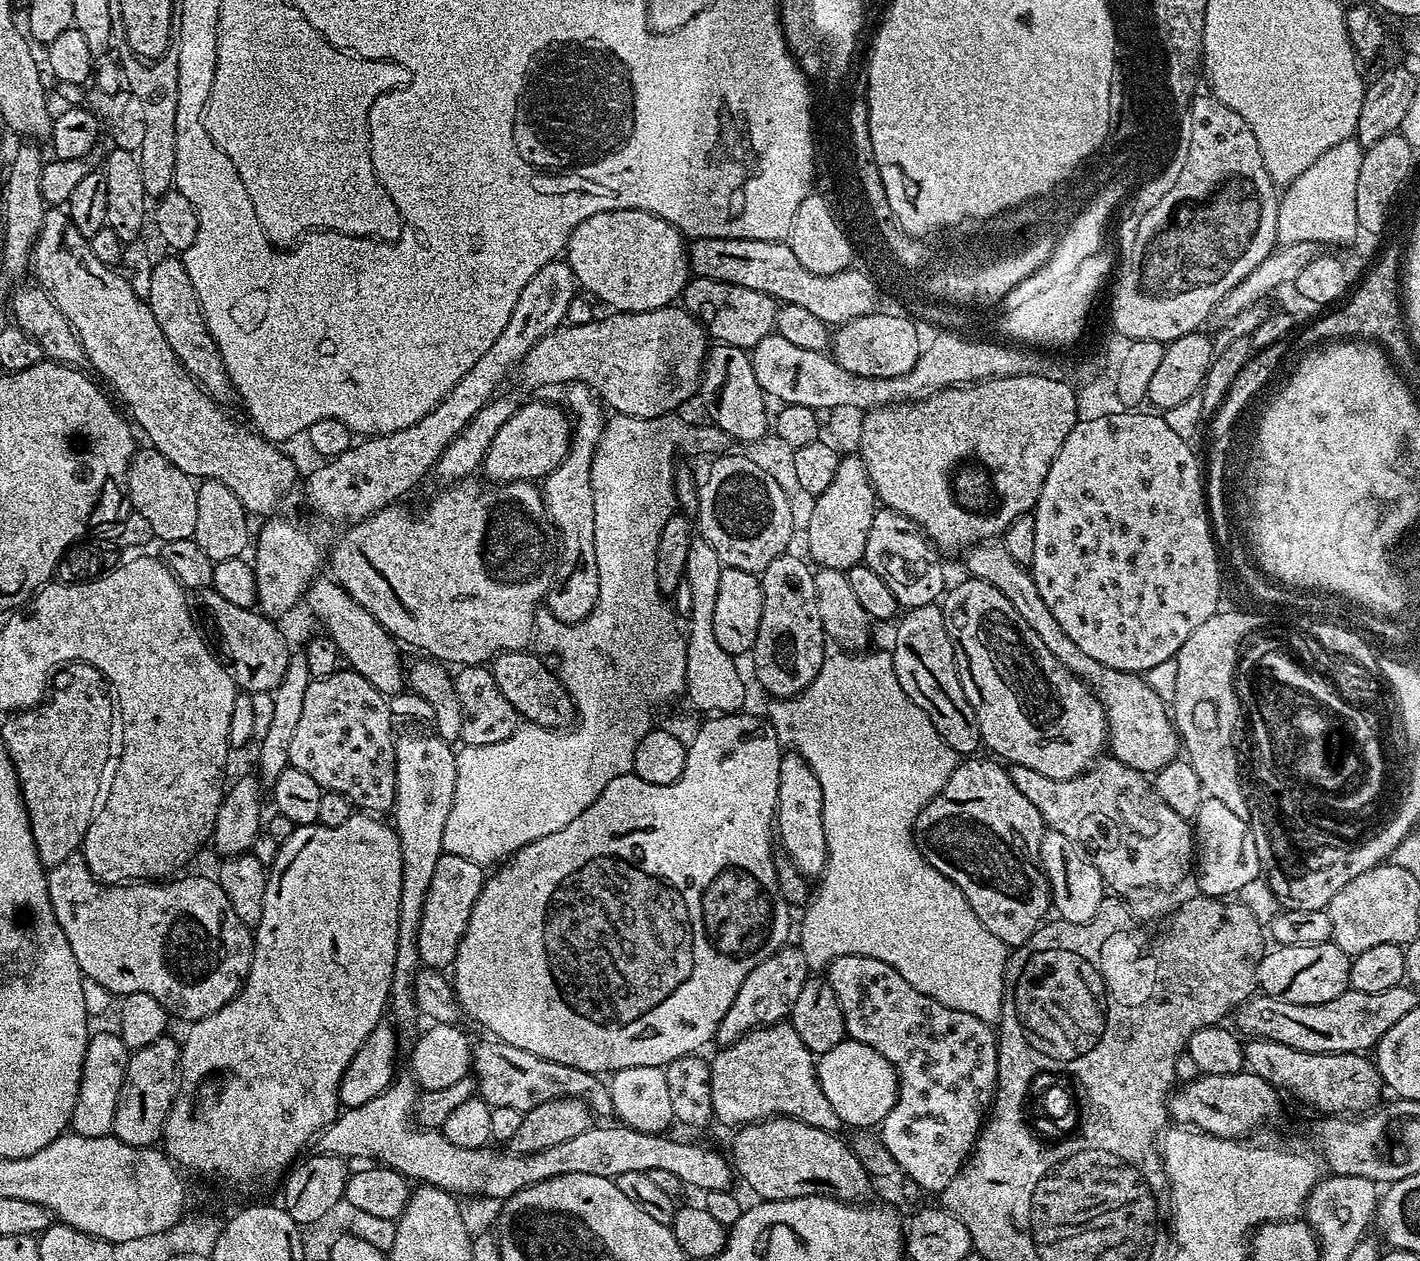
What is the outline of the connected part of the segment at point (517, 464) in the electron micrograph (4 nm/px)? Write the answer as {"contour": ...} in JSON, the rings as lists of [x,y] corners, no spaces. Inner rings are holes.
{"contour":[[[532,400],[529,404],[521,403],[517,407],[515,414],[502,426],[502,430],[494,434],[494,442],[490,442],[488,452],[484,456],[482,472],[488,475],[489,481],[498,484],[515,480],[540,482],[550,474],[550,470],[558,466],[558,462],[562,462],[572,441],[572,422],[567,411],[559,403],[556,404],[547,404],[544,400]]]}

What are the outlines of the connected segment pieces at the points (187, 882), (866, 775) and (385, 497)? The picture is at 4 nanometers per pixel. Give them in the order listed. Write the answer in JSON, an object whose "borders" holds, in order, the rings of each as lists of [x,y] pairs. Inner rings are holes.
{"borders":[[[[80,854],[58,862],[47,873],[48,893],[58,926],[62,926],[62,934],[66,934],[70,950],[74,950],[81,973],[98,982],[113,997],[150,994],[175,1019],[177,1016],[180,1020],[195,1022],[222,1010],[240,992],[250,970],[254,936],[249,925],[234,914],[226,894],[222,894],[219,879],[181,875],[167,882],[106,884],[96,879]]],[[[869,651],[869,656],[860,654],[840,654],[844,656],[829,655],[824,661],[822,670],[814,682],[804,692],[799,692],[797,696],[787,698],[772,698],[767,702],[768,716],[767,723],[772,729],[772,735],[780,741],[785,749],[791,750],[795,755],[801,756],[814,772],[814,778],[818,780],[818,786],[822,788],[822,822],[824,823],[824,833],[826,834],[826,846],[828,847],[828,865],[825,866],[822,879],[819,881],[820,889],[815,889],[810,903],[803,909],[804,917],[800,920],[800,940],[798,947],[802,954],[806,954],[806,962],[809,969],[820,970],[827,969],[828,964],[834,958],[839,956],[865,956],[866,958],[878,958],[878,962],[886,962],[886,966],[894,966],[910,986],[914,986],[922,994],[942,1002],[946,1007],[954,1010],[962,1010],[966,1014],[974,1014],[974,1018],[982,1018],[982,1022],[995,1025],[1002,1014],[1002,1002],[1004,1001],[1004,965],[1006,963],[1006,945],[974,914],[970,902],[958,890],[950,878],[938,874],[930,862],[922,858],[922,854],[916,848],[914,839],[914,825],[918,814],[929,804],[939,792],[944,791],[946,782],[950,774],[954,774],[958,763],[958,753],[938,734],[934,722],[902,690],[902,682],[894,674],[894,662],[892,661],[891,651],[884,652]]],[[[567,259],[551,260],[526,282],[522,294],[518,294],[518,306],[510,314],[510,322],[494,338],[494,346],[462,374],[462,378],[444,397],[444,401],[430,410],[414,426],[406,426],[385,436],[374,436],[353,443],[342,454],[331,457],[321,468],[316,468],[304,484],[304,496],[308,504],[320,516],[328,520],[355,522],[373,516],[378,510],[397,503],[427,472],[436,467],[438,458],[468,425],[501,391],[500,383],[507,378],[512,367],[521,365],[526,354],[546,334],[561,327],[566,320],[566,306],[578,295],[576,275],[570,270]]]]}

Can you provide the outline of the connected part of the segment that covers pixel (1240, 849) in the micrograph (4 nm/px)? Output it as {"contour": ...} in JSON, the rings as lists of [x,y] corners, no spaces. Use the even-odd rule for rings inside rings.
{"contour":[[[1205,797],[1194,817],[1194,860],[1197,888],[1203,895],[1216,899],[1234,896],[1252,883],[1260,872],[1262,858],[1258,854],[1249,821],[1235,814],[1224,802]]]}

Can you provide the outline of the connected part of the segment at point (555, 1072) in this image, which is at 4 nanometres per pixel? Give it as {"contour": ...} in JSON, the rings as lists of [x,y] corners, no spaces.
{"contour":[[[495,1038],[484,1039],[488,1040],[475,1045],[472,1068],[479,1099],[485,1100],[489,1108],[510,1106],[526,1113],[534,1110],[534,1106],[542,1106],[542,1102],[570,1098],[587,1104],[597,1117],[613,1115],[611,1094],[599,1075],[538,1058],[538,1054],[530,1054],[530,1050],[518,1050],[518,1046],[501,1044]]]}

